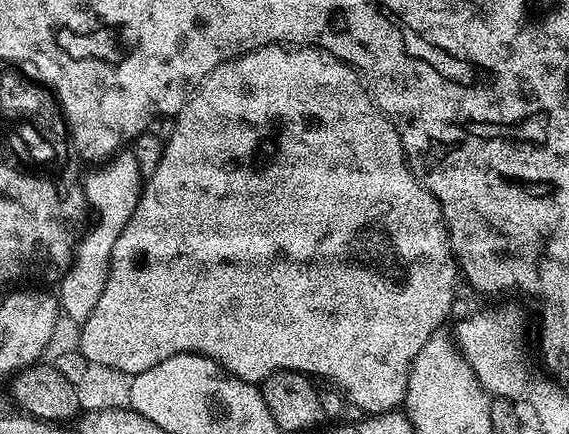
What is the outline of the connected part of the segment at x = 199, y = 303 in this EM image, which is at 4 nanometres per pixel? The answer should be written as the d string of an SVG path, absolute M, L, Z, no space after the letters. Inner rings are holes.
M261 49L247 52L244 56L238 56L232 60L225 61L217 70L210 72L205 78L205 82L189 98L189 102L179 111L178 116L174 117L171 128L171 137L166 137L161 162L153 175L146 177L143 185L143 191L139 194L137 210L133 210L133 218L121 230L121 238L113 242L113 254L107 262L107 281L105 290L101 290L101 299L97 301L97 306L93 306L93 314L80 327L79 330L79 347L80 352L87 360L88 365L100 364L101 366L111 367L113 370L127 372L131 377L138 372L149 370L165 358L173 358L179 354L194 353L196 356L207 356L208 359L214 360L224 373L230 374L234 379L243 380L246 384L258 385L269 374L274 372L302 372L312 378L318 378L320 381L328 380L331 384L336 384L357 407L360 413L385 413L394 412L403 403L403 395L407 393L407 379L409 378L411 364L421 354L421 346L429 341L434 332L440 331L444 327L443 323L447 320L447 315L451 312L451 307L455 304L455 276L457 280L457 261L455 253L451 251L451 240L447 237L447 224L443 220L443 211L438 202L419 185L419 181L411 174L411 169L407 167L407 158L403 155L403 143L401 138L391 132L391 126L387 128L387 123L379 120L375 116L375 108L367 104L367 96L355 88L355 76L347 72L347 68L339 68L331 56L321 56L318 52L299 52L299 56L283 56L283 52L263 52ZM275 129L282 129L282 136L279 137L279 143L283 145L281 160L269 162L272 151L272 139Z

